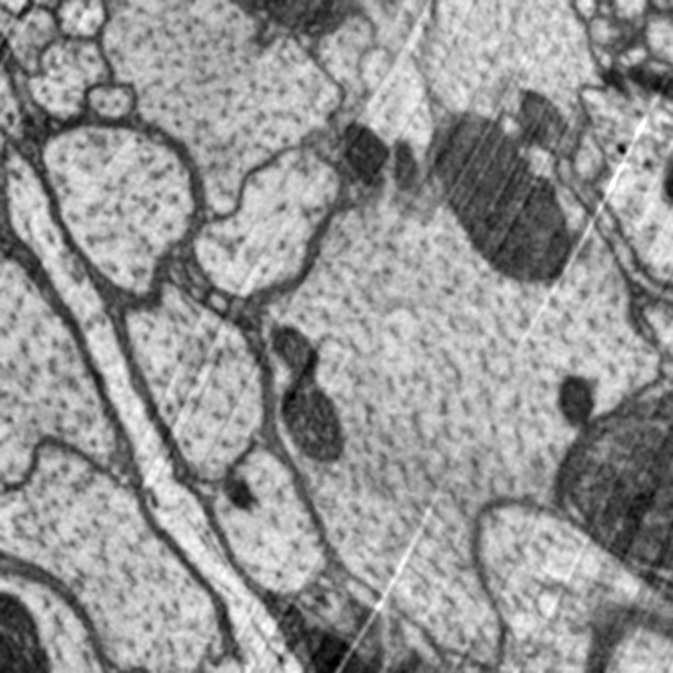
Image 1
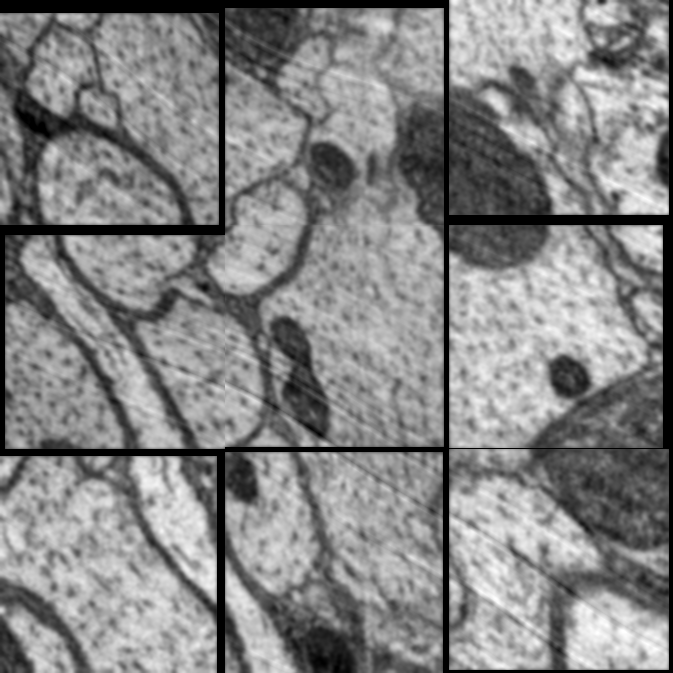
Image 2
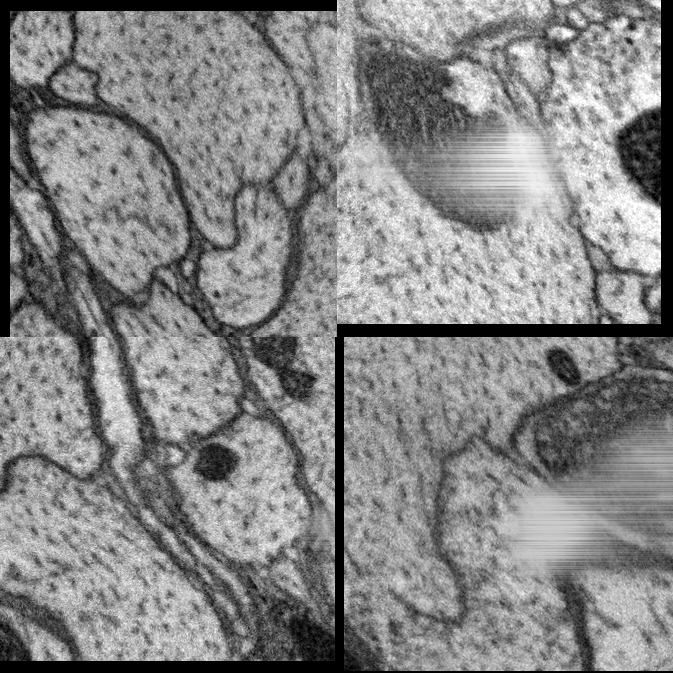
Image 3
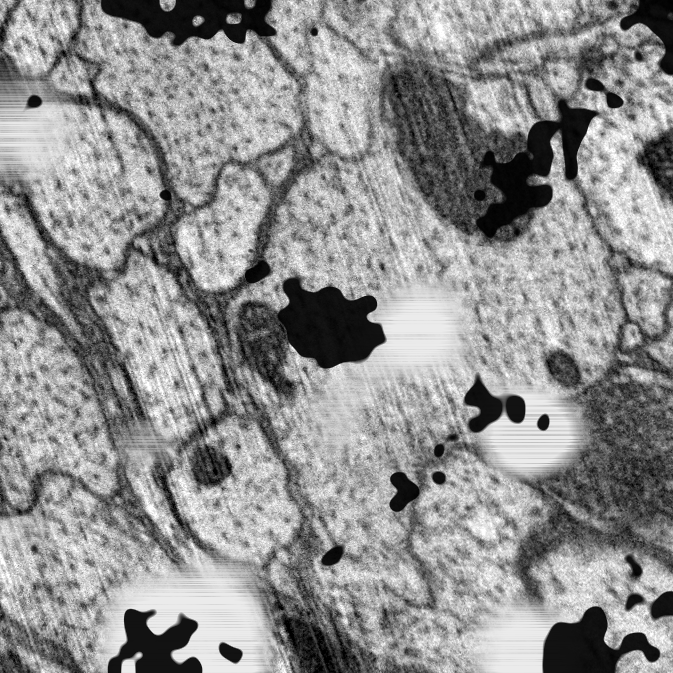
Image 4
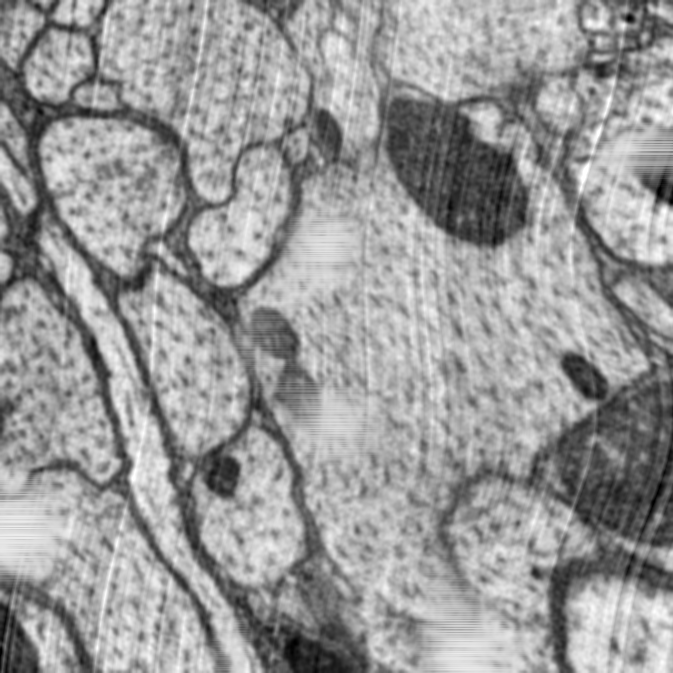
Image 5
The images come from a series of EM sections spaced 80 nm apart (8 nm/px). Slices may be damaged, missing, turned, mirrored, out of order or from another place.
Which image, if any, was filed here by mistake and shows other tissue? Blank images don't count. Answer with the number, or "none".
none

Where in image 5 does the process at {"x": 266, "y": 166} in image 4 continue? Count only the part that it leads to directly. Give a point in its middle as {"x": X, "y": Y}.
{"x": 296, "y": 145}

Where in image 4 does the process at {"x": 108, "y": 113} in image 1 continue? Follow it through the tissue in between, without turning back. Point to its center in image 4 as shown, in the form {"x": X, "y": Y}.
{"x": 69, "y": 75}

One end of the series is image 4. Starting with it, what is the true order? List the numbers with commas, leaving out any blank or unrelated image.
4, 3, 5, 2, 1

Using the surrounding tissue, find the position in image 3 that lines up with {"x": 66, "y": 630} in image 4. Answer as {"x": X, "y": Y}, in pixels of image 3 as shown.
{"x": 59, "y": 614}

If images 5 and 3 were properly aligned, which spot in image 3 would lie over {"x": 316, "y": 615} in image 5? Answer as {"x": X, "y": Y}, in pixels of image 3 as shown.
{"x": 325, "y": 598}

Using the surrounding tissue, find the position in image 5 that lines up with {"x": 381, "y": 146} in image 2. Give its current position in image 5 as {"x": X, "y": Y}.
{"x": 376, "y": 131}

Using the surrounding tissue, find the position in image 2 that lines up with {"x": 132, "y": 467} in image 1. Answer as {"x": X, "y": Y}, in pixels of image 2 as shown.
{"x": 129, "y": 461}

